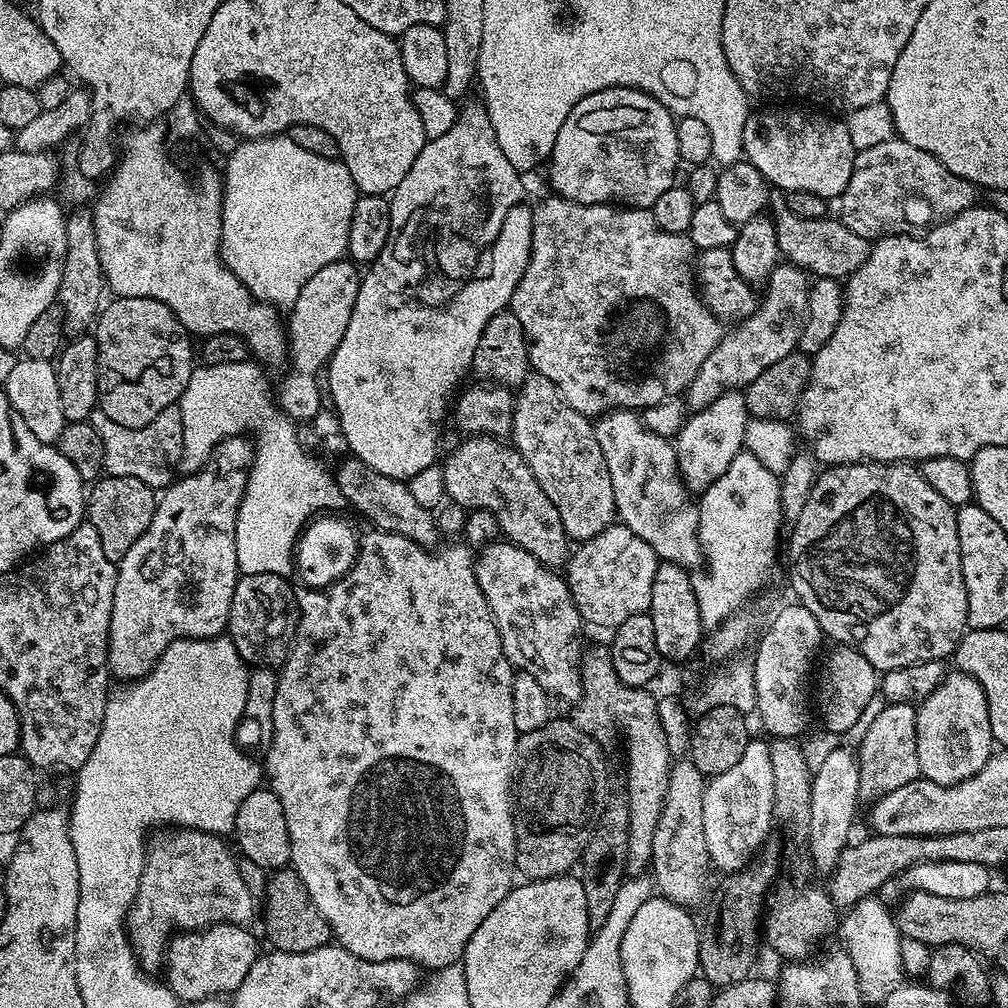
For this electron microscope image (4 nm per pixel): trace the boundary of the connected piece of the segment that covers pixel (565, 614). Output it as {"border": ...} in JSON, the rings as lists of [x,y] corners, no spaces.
{"border":[[[492,542],[479,549],[476,556],[476,577],[490,606],[490,614],[498,626],[502,650],[513,669],[531,674],[542,685],[542,690],[546,690],[549,697],[557,701],[579,701],[584,689],[584,681],[580,679],[582,651],[580,652],[579,636],[582,621],[574,606],[567,579],[559,571],[540,564],[534,554],[522,550],[517,544],[507,542]]]}

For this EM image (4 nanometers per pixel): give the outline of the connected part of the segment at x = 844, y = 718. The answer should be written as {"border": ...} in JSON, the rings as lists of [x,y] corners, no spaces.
{"border":[[[843,646],[833,649],[825,658],[824,665],[823,660],[819,665],[814,680],[814,704],[820,707],[820,720],[827,731],[846,734],[878,691],[878,673],[870,662],[866,662],[866,658],[862,658],[862,654],[858,654],[858,650]]]}

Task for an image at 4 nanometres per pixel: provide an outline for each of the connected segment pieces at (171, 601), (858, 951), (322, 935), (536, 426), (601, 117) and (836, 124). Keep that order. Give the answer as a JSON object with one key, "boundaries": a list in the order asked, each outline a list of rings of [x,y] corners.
{"boundaries":[[[[247,435],[231,436],[223,440],[208,457],[205,464],[199,465],[189,476],[181,475],[172,481],[167,488],[159,493],[156,501],[156,509],[153,521],[146,527],[146,532],[128,550],[123,558],[119,560],[116,569],[116,585],[114,586],[114,602],[110,614],[110,630],[108,631],[108,670],[113,677],[116,676],[120,682],[135,682],[143,678],[155,665],[156,659],[176,640],[210,639],[221,635],[228,627],[230,618],[230,604],[233,601],[236,581],[240,579],[240,555],[236,552],[236,519],[240,503],[244,497],[244,491],[248,485],[248,471],[252,469],[252,458],[254,455],[254,444]]],[[[879,895],[866,896],[847,909],[838,924],[838,933],[844,938],[843,947],[850,962],[854,962],[854,970],[858,970],[858,986],[865,1001],[872,1006],[879,1006],[905,979],[905,945],[902,943],[896,917],[890,908],[888,912],[887,907],[889,908],[889,905]]],[[[290,866],[277,868],[268,877],[268,889],[262,901],[262,920],[264,916],[264,932],[273,949],[277,952],[309,952],[321,948],[333,939],[330,926],[322,914],[318,914],[318,906],[310,898],[302,878]]],[[[537,371],[521,382],[515,398],[511,443],[526,466],[530,466],[530,474],[538,478],[542,494],[554,502],[554,510],[558,510],[558,518],[562,518],[569,541],[583,542],[594,538],[612,525],[617,512],[610,471],[595,438],[593,421],[571,408],[554,382]]],[[[607,88],[582,98],[582,102],[570,110],[566,122],[562,122],[562,130],[558,130],[554,138],[554,150],[546,169],[551,191],[563,200],[651,209],[658,197],[677,183],[676,167],[681,164],[676,120],[668,108],[636,88]]],[[[772,106],[769,112],[750,114],[746,118],[744,131],[744,156],[748,163],[764,175],[773,189],[784,188],[785,193],[794,190],[806,190],[825,198],[839,198],[850,182],[854,170],[857,148],[850,142],[850,130],[843,119],[828,116],[815,116],[812,112],[803,112],[800,106]]]]}

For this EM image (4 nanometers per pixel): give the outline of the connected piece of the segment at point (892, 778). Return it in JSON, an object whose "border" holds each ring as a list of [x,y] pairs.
{"border":[[[887,703],[858,743],[858,759],[860,795],[865,801],[875,801],[885,792],[893,792],[898,790],[898,786],[906,786],[906,782],[918,779],[920,767],[916,753],[916,708],[912,704]]]}

